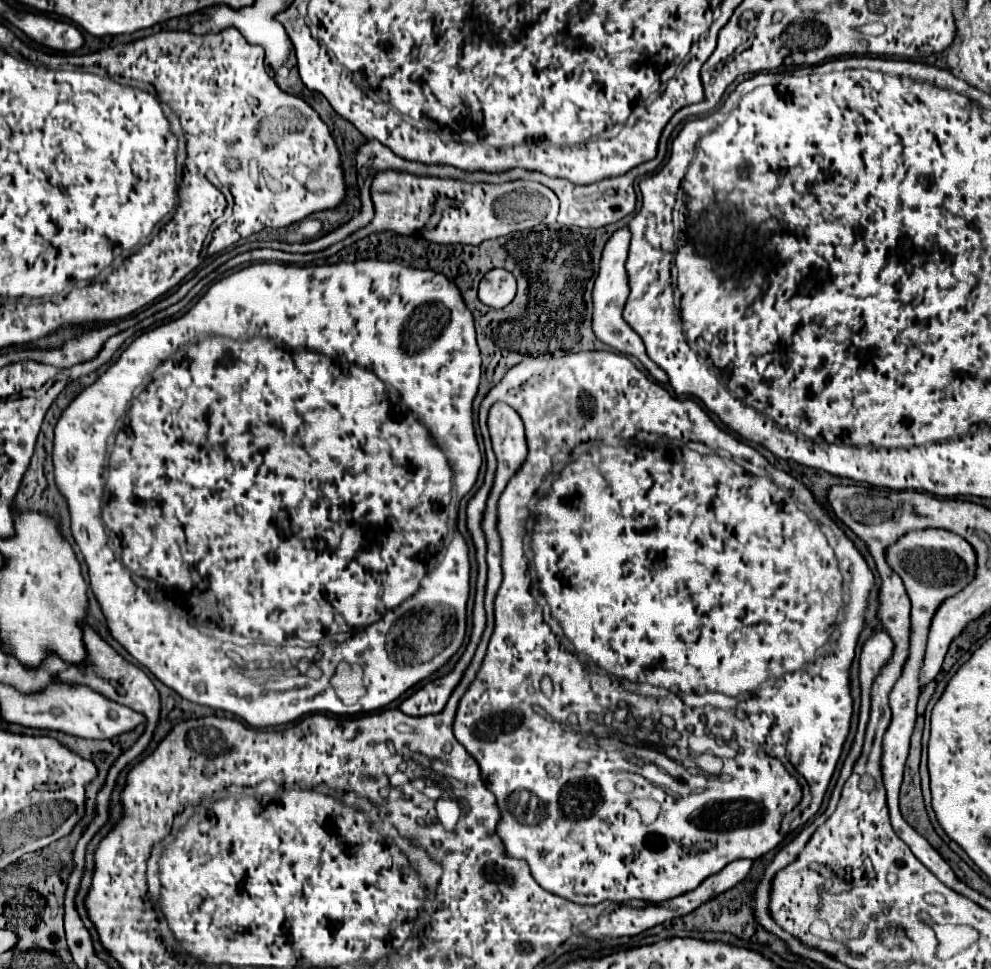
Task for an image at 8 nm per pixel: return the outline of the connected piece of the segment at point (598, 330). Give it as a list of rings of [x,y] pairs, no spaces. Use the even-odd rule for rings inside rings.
[[[624,226],[624,228],[618,228],[610,240],[606,242],[604,246],[604,252],[602,252],[602,260],[600,260],[600,272],[598,272],[598,278],[596,278],[596,284],[594,284],[594,292],[592,292],[592,300],[594,300],[594,314],[592,314],[592,330],[594,334],[604,342],[608,344],[610,348],[626,354],[626,356],[634,356],[638,358],[644,368],[658,380],[658,382],[668,382],[668,376],[666,372],[662,372],[662,368],[658,368],[648,356],[646,356],[646,348],[642,344],[642,340],[634,334],[634,330],[626,324],[626,320],[622,318],[622,310],[624,310],[624,304],[628,300],[628,294],[630,294],[630,286],[628,286],[628,276],[626,276],[626,258],[628,258],[628,244],[630,244],[630,228]]]

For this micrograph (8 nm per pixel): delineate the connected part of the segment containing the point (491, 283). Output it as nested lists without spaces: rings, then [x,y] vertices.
[[[494,268],[484,274],[478,290],[478,298],[490,308],[504,308],[516,296],[516,278],[504,270]]]

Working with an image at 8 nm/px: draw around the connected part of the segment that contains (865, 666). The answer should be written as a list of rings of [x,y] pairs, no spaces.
[[[886,632],[874,634],[862,648],[860,654],[860,686],[862,686],[862,700],[864,696],[868,702],[872,700],[872,684],[884,664],[888,664],[890,656],[894,652],[894,642]]]

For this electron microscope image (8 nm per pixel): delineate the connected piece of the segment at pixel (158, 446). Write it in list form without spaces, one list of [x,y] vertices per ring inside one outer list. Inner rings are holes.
[[[362,260],[362,262],[352,262],[352,264],[350,264],[350,262],[342,262],[342,264],[331,264],[331,265],[328,265],[328,264],[324,264],[324,265],[321,265],[321,266],[320,266],[320,265],[316,265],[316,264],[309,264],[309,265],[301,265],[301,266],[300,266],[300,265],[297,265],[297,264],[278,264],[278,262],[256,262],[256,264],[250,264],[250,266],[246,266],[246,268],[242,268],[242,270],[238,270],[238,272],[234,272],[234,274],[230,274],[230,276],[226,276],[226,278],[222,278],[222,280],[218,280],[218,282],[216,282],[216,284],[214,284],[214,286],[210,286],[210,290],[208,290],[208,292],[206,292],[206,294],[204,294],[204,296],[202,296],[202,298],[200,298],[200,300],[198,300],[198,302],[196,302],[196,304],[194,304],[194,306],[192,306],[192,308],[190,308],[190,310],[188,310],[188,312],[186,312],[186,314],[184,314],[184,316],[180,316],[180,318],[176,318],[176,320],[170,320],[170,322],[166,322],[166,324],[160,324],[160,326],[158,326],[158,328],[154,328],[154,330],[148,330],[148,332],[144,332],[144,334],[142,334],[142,336],[138,336],[138,338],[136,338],[136,340],[134,340],[134,342],[132,342],[132,344],[130,344],[130,346],[128,346],[128,348],[126,348],[126,350],[124,350],[124,352],[122,352],[122,356],[120,356],[120,358],[118,358],[118,360],[116,360],[116,362],[114,362],[114,364],[112,364],[112,366],[110,366],[110,368],[108,368],[108,370],[106,370],[106,372],[104,372],[104,374],[102,374],[102,376],[100,376],[100,378],[98,378],[98,380],[96,380],[96,382],[94,382],[94,384],[92,384],[92,386],[88,386],[88,388],[86,388],[86,390],[84,390],[84,392],[80,392],[80,394],[78,394],[78,396],[76,396],[76,398],[74,398],[74,400],[72,400],[72,402],[70,402],[70,404],[68,404],[68,408],[66,408],[66,410],[64,410],[64,412],[62,412],[62,416],[60,416],[60,420],[58,420],[58,424],[56,424],[56,430],[54,430],[54,478],[56,478],[56,484],[58,484],[58,488],[60,488],[60,492],[62,492],[62,494],[64,494],[64,496],[66,496],[66,500],[68,500],[68,506],[70,506],[70,516],[72,516],[72,534],[74,534],[74,540],[76,540],[76,544],[78,544],[78,548],[80,548],[80,552],[82,552],[82,554],[84,554],[84,560],[86,560],[86,564],[88,564],[88,574],[90,574],[90,586],[92,586],[92,592],[94,592],[94,594],[96,594],[96,598],[98,598],[98,602],[100,602],[100,606],[102,606],[102,610],[104,610],[104,614],[106,614],[106,618],[108,618],[108,628],[110,628],[110,632],[112,632],[112,636],[114,636],[114,638],[116,638],[116,640],[118,640],[118,642],[120,642],[120,644],[122,644],[122,646],[124,646],[124,648],[126,648],[126,650],[128,650],[128,652],[130,652],[130,654],[132,654],[132,656],[134,656],[134,658],[136,658],[136,660],[138,660],[138,662],[140,662],[140,664],[142,664],[142,666],[146,666],[146,668],[148,668],[148,670],[150,670],[150,672],[152,672],[152,674],[154,674],[154,676],[156,676],[156,678],[158,678],[158,680],[160,680],[160,682],[164,682],[164,684],[166,684],[166,686],[168,686],[168,688],[172,688],[172,690],[176,690],[176,692],[178,692],[178,694],[180,694],[180,696],[182,696],[182,698],[186,698],[186,700],[190,700],[190,702],[194,702],[194,704],[202,704],[202,706],[210,706],[210,708],[216,708],[216,710],[225,710],[225,711],[228,711],[228,712],[232,712],[232,714],[235,714],[235,716],[236,716],[236,717],[238,717],[238,718],[242,718],[242,720],[246,720],[246,722],[248,722],[248,724],[250,724],[250,726],[254,726],[254,728],[266,728],[266,726],[278,726],[278,724],[288,724],[288,722],[294,722],[294,720],[298,720],[298,718],[302,718],[302,716],[306,716],[306,714],[314,714],[314,712],[332,712],[332,714],[340,714],[340,716],[350,716],[350,714],[362,714],[362,712],[372,712],[372,710],[378,710],[378,708],[384,708],[384,706],[388,706],[388,704],[390,704],[390,702],[392,702],[392,700],[396,700],[396,698],[400,698],[400,696],[402,696],[402,694],[404,694],[404,692],[406,692],[406,690],[408,690],[408,688],[412,688],[412,686],[414,686],[414,684],[418,684],[418,682],[420,682],[420,680],[424,680],[424,678],[426,678],[426,676],[430,676],[430,674],[432,674],[432,672],[434,672],[434,670],[438,670],[438,668],[440,668],[440,666],[444,666],[444,664],[446,664],[446,662],[448,662],[448,658],[450,658],[450,656],[452,656],[452,654],[454,654],[454,652],[456,652],[456,650],[458,650],[458,648],[460,648],[460,644],[462,644],[462,640],[464,640],[464,632],[466,632],[466,624],[462,624],[462,616],[466,616],[466,600],[468,600],[468,580],[470,580],[470,564],[468,564],[468,560],[466,560],[466,558],[468,558],[468,550],[466,550],[466,544],[464,544],[464,542],[462,542],[462,540],[460,540],[460,538],[454,538],[454,540],[452,540],[452,542],[450,542],[450,544],[448,544],[448,546],[446,546],[446,552],[444,552],[444,536],[446,536],[446,532],[448,532],[448,526],[446,526],[446,522],[448,522],[448,514],[446,514],[446,506],[448,506],[448,504],[450,504],[450,490],[452,490],[452,488],[456,488],[456,492],[462,492],[462,496],[464,496],[464,494],[466,494],[466,492],[468,492],[468,490],[470,490],[470,488],[472,488],[472,486],[474,486],[474,482],[476,482],[476,478],[478,478],[478,470],[480,470],[480,466],[482,466],[482,456],[480,456],[480,450],[478,450],[478,442],[476,442],[476,438],[474,438],[474,426],[472,426],[472,400],[474,400],[474,396],[476,396],[476,392],[478,392],[478,384],[480,384],[480,350],[478,350],[478,344],[476,344],[476,332],[474,332],[474,318],[472,318],[472,312],[470,312],[470,310],[468,310],[468,306],[466,306],[466,304],[464,304],[464,300],[462,300],[462,294],[460,294],[460,292],[458,292],[458,288],[454,288],[454,284],[450,284],[450,280],[446,280],[446,276],[442,276],[442,274],[438,274],[438,272],[432,272],[432,270],[416,270],[416,268],[408,268],[408,266],[402,266],[402,264],[396,264],[396,262],[380,262],[380,260]],[[286,344],[290,344],[290,346],[308,346],[308,348],[310,348],[310,346],[312,346],[312,348],[310,348],[310,350],[304,350],[304,348],[300,348],[300,350],[296,350],[296,348],[290,348],[290,346],[286,346]],[[114,538],[118,538],[118,540],[120,540],[120,556],[116,556],[116,554],[114,554],[114,550],[112,550],[112,540],[114,540]],[[158,600],[160,600],[160,602],[162,602],[162,604],[166,604],[166,606],[168,606],[168,608],[170,608],[170,602],[172,602],[172,604],[176,604],[176,608],[182,608],[182,606],[184,606],[184,608],[186,608],[186,610],[190,610],[190,616],[202,616],[202,614],[207,614],[207,617],[206,617],[206,619],[201,619],[201,618],[199,618],[199,617],[197,617],[197,623],[193,623],[193,625],[194,625],[194,626],[192,626],[192,624],[190,624],[190,622],[188,622],[188,620],[184,620],[184,618],[182,618],[182,616],[178,616],[178,614],[172,614],[172,612],[170,612],[170,610],[168,610],[168,608],[166,608],[166,606],[162,606],[162,604],[160,604],[160,602],[158,602]],[[356,628],[362,628],[362,630],[360,630],[360,632],[356,632],[356,634],[352,634],[352,636],[350,636],[350,638],[348,638],[348,640],[344,640],[344,642],[324,642],[324,644],[318,644],[318,646],[314,646],[314,648],[316,648],[316,652],[318,652],[318,660],[316,660],[316,664],[318,664],[318,668],[320,668],[320,670],[322,670],[322,676],[320,676],[320,678],[306,678],[306,682],[304,682],[304,686],[300,686],[300,688],[294,688],[294,690],[286,690],[286,692],[266,692],[266,694],[250,694],[250,692],[248,692],[248,690],[244,690],[244,692],[242,692],[242,694],[238,694],[238,690],[236,690],[236,684],[234,684],[234,680],[232,680],[232,676],[230,676],[230,664],[232,664],[232,662],[230,662],[230,660],[232,660],[232,658],[230,658],[230,656],[232,656],[232,652],[234,652],[234,650],[232,650],[232,644],[234,644],[234,646],[238,646],[238,647],[240,647],[240,648],[246,648],[246,647],[247,647],[247,646],[244,646],[244,640],[242,640],[242,638],[244,638],[244,637],[243,637],[243,636],[242,636],[242,635],[241,635],[241,634],[244,634],[244,636],[252,636],[252,638],[256,638],[256,640],[258,640],[258,642],[274,642],[274,644],[282,644],[282,642],[284,642],[284,640],[286,640],[286,638],[290,638],[290,636],[298,636],[298,638],[302,638],[302,640],[308,640],[308,642],[318,642],[318,640],[322,640],[322,638],[324,638],[324,636],[328,636],[328,634],[338,634],[338,632],[352,632],[352,630],[356,630]],[[216,652],[217,652],[217,658],[218,658],[218,659],[219,659],[219,658],[220,658],[220,661],[222,661],[222,664],[221,664],[221,665],[222,665],[222,674],[220,674],[220,670],[216,670],[216,666],[218,666],[218,660],[216,660],[216,658],[214,658],[214,654],[216,654]],[[342,660],[346,660],[346,662],[358,662],[358,664],[360,664],[360,666],[362,666],[362,668],[364,668],[364,682],[366,682],[366,688],[368,688],[368,692],[366,692],[366,696],[362,696],[362,698],[360,698],[360,702],[358,702],[358,704],[356,704],[356,706],[344,706],[344,704],[342,704],[342,702],[340,702],[340,698],[338,698],[338,696],[336,696],[336,694],[334,694],[334,690],[332,690],[332,688],[330,688],[330,676],[332,676],[332,674],[334,674],[334,668],[336,668],[336,664],[338,664],[338,662],[342,662]]]

